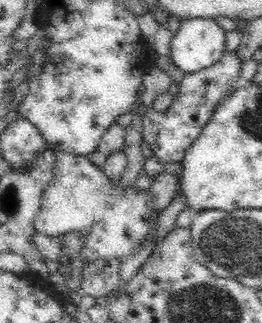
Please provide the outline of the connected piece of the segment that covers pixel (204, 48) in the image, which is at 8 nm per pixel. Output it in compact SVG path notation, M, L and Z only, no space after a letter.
M214 19L181 20L170 42L169 57L185 74L206 69L214 65L226 49L225 33Z

